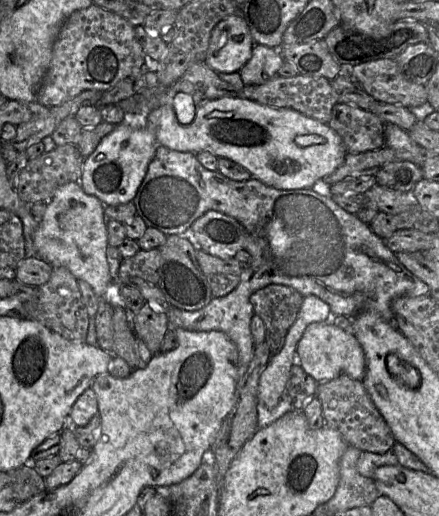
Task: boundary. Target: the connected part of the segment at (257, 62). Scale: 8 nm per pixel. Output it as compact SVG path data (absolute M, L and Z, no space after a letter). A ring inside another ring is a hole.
M254 45L251 58L239 74L245 86L263 85L277 76L284 62L278 49Z

